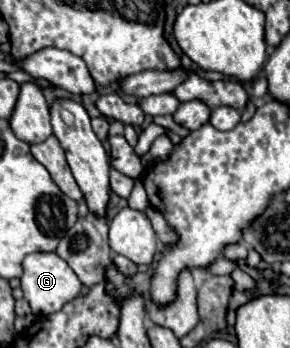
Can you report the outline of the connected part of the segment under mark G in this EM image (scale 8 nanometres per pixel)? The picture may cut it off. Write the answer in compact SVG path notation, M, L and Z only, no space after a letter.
M35 252L35 254L25 256L25 260L23 260L21 288L25 292L25 300L29 302L35 316L49 316L57 310L61 310L63 304L67 304L69 300L79 296L81 286L83 284L77 278L77 274L55 252Z

